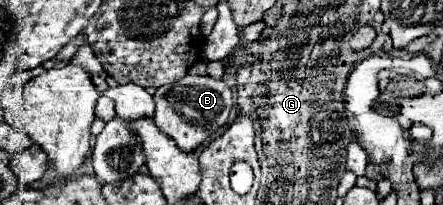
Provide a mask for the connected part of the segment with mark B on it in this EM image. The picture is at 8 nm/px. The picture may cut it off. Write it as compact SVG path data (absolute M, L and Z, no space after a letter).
M186 75L176 83L162 85L156 95L156 127L176 141L176 145L184 153L194 153L200 145L210 143L218 137L218 133L228 125L228 117L232 111L232 91L228 83L222 79Z

